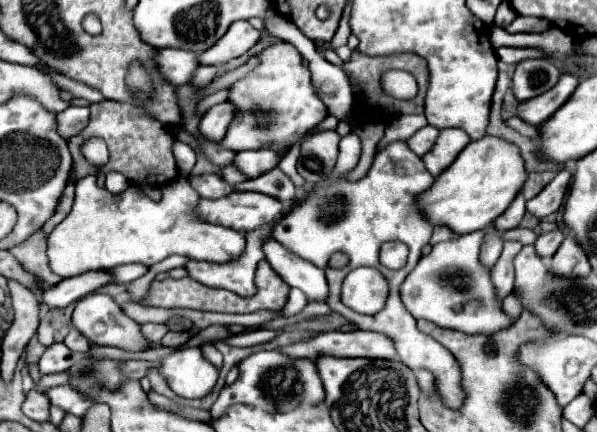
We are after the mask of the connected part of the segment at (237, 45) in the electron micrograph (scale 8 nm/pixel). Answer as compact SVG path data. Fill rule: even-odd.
M236 21L232 23L232 27L226 31L224 37L220 37L210 49L198 55L198 63L200 65L224 65L230 59L246 53L258 39L260 39L258 29L254 29L248 21Z

